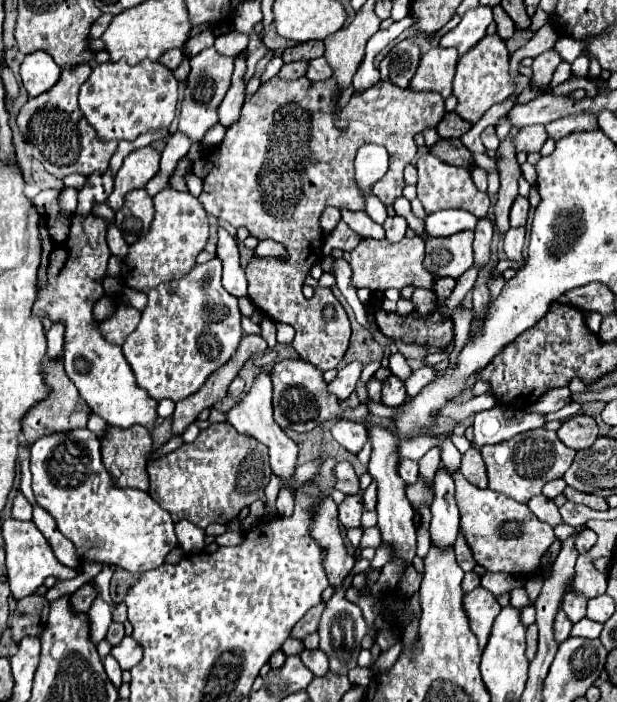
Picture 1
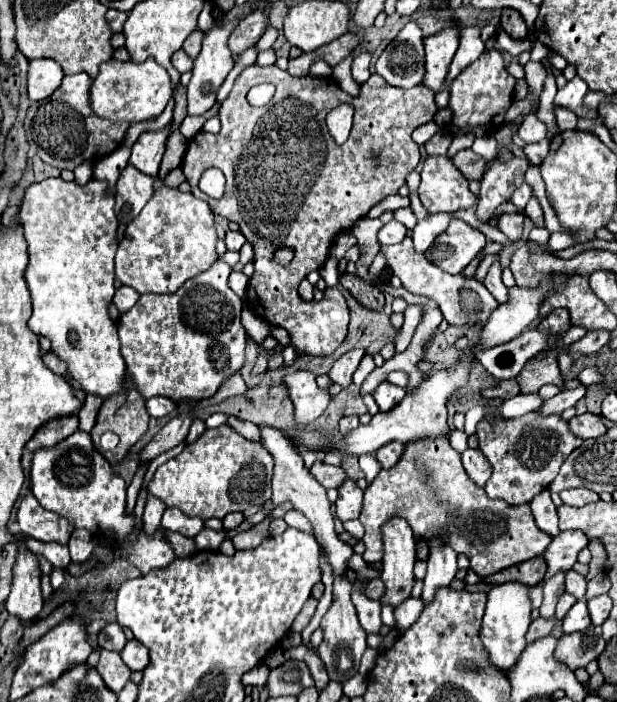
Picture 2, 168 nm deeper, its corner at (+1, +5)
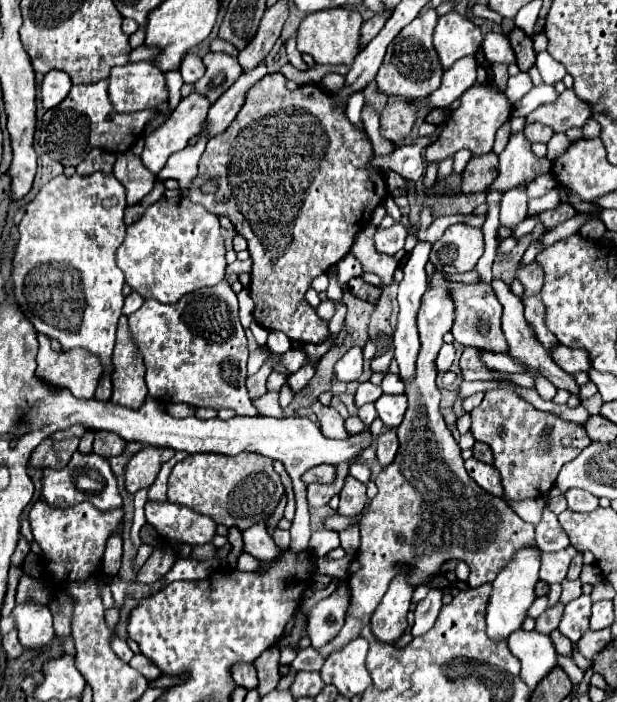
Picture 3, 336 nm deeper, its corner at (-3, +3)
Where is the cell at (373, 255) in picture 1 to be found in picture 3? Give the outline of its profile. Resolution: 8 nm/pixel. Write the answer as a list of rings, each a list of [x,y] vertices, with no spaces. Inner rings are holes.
[[[434,271],[430,277],[430,287],[446,287],[450,291],[450,297],[456,307],[456,319],[452,325],[452,335],[458,343],[466,347],[476,347],[476,349],[486,349],[486,351],[496,351],[504,353],[508,351],[506,339],[502,333],[502,305],[496,299],[492,287],[488,283],[454,283],[442,275],[442,271]]]

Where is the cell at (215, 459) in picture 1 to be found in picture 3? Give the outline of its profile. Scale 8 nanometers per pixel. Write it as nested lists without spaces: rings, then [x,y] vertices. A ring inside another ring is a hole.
[[[242,451],[234,457],[220,455],[220,453],[192,453],[184,461],[178,461],[168,477],[170,503],[186,505],[196,513],[212,517],[216,523],[222,523],[226,527],[238,527],[242,531],[258,523],[266,513],[274,511],[276,505],[280,503],[282,493],[284,493],[284,487],[282,487],[280,475],[274,471],[274,459],[258,453],[248,453],[248,451]]]

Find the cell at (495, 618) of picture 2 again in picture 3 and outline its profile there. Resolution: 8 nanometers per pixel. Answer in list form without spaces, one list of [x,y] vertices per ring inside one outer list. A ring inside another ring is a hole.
[[[522,549],[514,555],[512,563],[498,573],[498,577],[492,583],[492,595],[486,609],[486,633],[494,641],[508,641],[508,637],[522,629],[524,619],[528,617],[528,609],[536,599],[534,585],[538,581],[538,569],[540,569],[540,551],[538,549]]]

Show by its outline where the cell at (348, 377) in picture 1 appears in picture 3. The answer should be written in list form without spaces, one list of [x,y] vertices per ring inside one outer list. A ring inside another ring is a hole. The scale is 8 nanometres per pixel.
[[[352,347],[346,351],[342,359],[336,363],[336,377],[340,381],[356,381],[362,375],[362,349]]]

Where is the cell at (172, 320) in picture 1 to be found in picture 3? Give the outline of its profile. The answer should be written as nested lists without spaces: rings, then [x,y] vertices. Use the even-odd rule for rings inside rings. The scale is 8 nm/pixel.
[[[236,260],[226,267],[224,279],[214,287],[204,287],[184,295],[174,305],[164,305],[156,299],[144,301],[144,305],[128,317],[128,327],[134,343],[138,345],[144,365],[146,365],[146,385],[154,399],[170,403],[188,403],[192,407],[210,409],[234,409],[238,415],[258,415],[248,397],[246,389],[246,361],[248,361],[248,341],[238,319],[238,299],[232,291],[228,277],[232,273],[250,272],[252,260]]]

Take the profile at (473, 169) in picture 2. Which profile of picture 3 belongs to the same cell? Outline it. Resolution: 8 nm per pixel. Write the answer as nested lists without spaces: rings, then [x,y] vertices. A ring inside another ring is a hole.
[[[474,155],[462,173],[462,193],[484,191],[498,175],[498,155]]]

